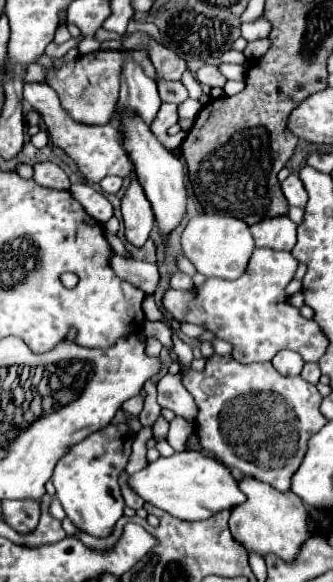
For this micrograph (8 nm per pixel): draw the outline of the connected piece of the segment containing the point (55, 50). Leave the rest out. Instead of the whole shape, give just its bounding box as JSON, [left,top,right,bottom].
[45,35,82,58]

